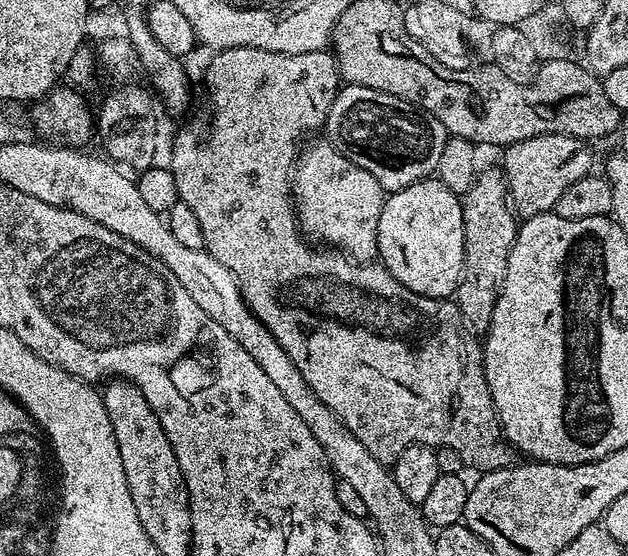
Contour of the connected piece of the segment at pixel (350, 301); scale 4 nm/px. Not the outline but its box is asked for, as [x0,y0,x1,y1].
[168,46,515,474]

